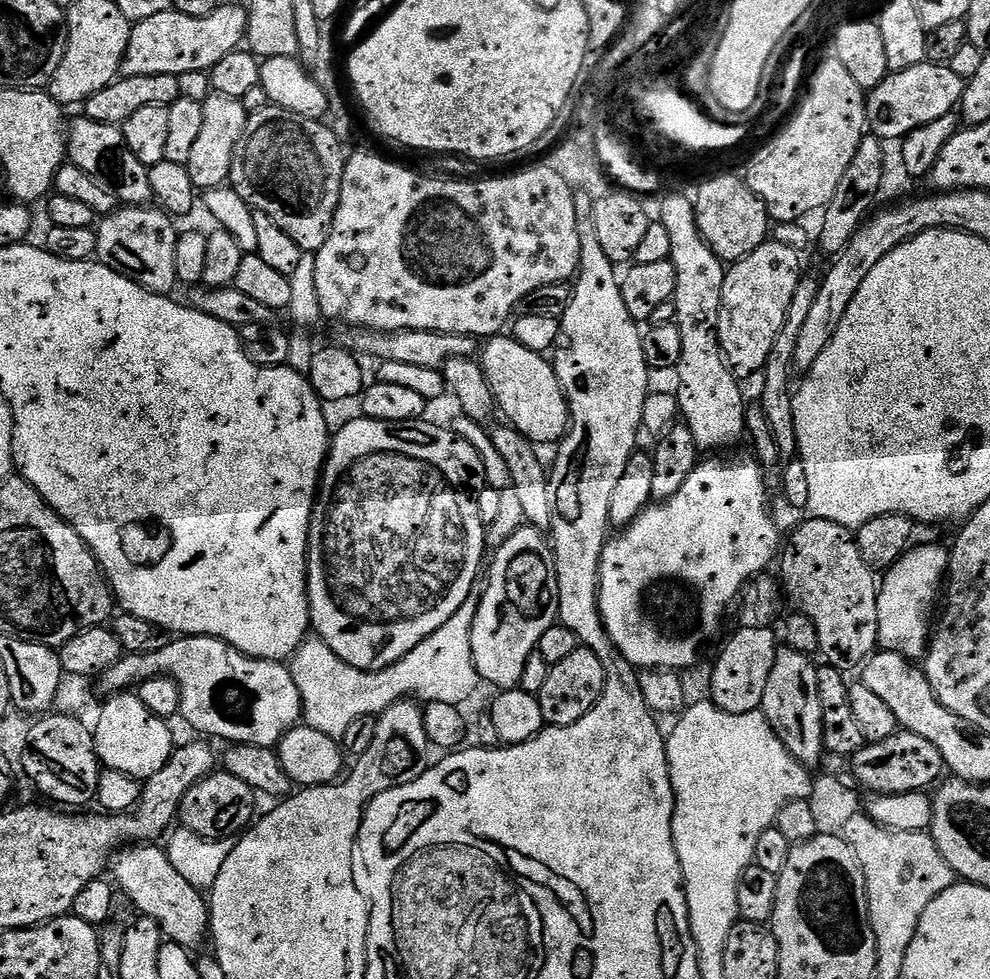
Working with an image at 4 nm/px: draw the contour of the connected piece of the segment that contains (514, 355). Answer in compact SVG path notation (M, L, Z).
M497 334L485 344L488 345L485 348L483 345L478 359L484 368L497 409L501 413L504 411L503 419L533 444L559 445L568 432L570 417L568 399L564 397L556 377L553 361L539 352L526 350L526 346L508 334Z

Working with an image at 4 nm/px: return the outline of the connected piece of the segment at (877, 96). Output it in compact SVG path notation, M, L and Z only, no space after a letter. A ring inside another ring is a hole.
M925 62L910 66L910 70L889 72L888 77L866 96L871 135L882 141L904 139L919 127L937 121L942 115L957 111L960 108L960 99L964 97L965 83L966 81L958 78L958 74L954 74L954 70L946 64Z

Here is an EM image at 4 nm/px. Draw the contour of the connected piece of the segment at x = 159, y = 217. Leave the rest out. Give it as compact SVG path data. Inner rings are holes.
M120 206L99 221L95 259L110 270L138 282L146 290L161 294L177 287L174 246L178 235L173 217L156 206Z

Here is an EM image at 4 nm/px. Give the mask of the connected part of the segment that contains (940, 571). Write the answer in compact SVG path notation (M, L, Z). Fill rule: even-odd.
M918 544L885 573L878 590L879 647L883 651L900 653L911 660L924 658L932 632L933 604L939 590L941 593L950 556L946 546Z

